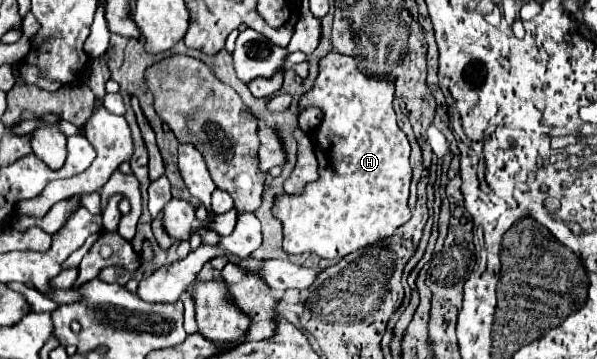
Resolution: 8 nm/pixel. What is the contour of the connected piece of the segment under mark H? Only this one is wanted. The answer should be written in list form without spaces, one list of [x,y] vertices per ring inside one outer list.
[[[330,51],[320,59],[314,87],[298,99],[298,113],[302,113],[306,107],[318,107],[322,111],[320,125],[316,125],[310,133],[312,145],[318,147],[316,153],[320,161],[320,177],[318,181],[308,183],[300,195],[276,195],[272,205],[272,215],[282,223],[282,247],[288,255],[316,253],[322,259],[340,259],[358,249],[382,243],[412,217],[412,211],[408,209],[412,179],[412,167],[408,163],[410,143],[396,123],[392,95],[394,85],[390,81],[364,75],[352,57]]]

